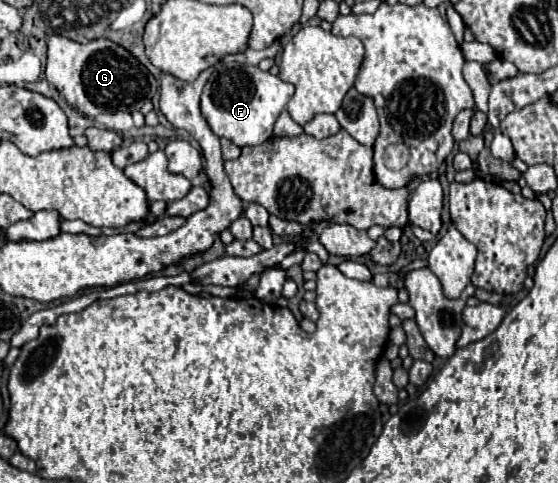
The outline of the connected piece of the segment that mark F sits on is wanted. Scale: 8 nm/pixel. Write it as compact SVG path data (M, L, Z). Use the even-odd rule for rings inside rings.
M222 63L212 71L202 91L200 109L208 127L218 135L230 139L238 147L262 145L272 137L274 123L294 95L294 87L280 77L246 63Z

